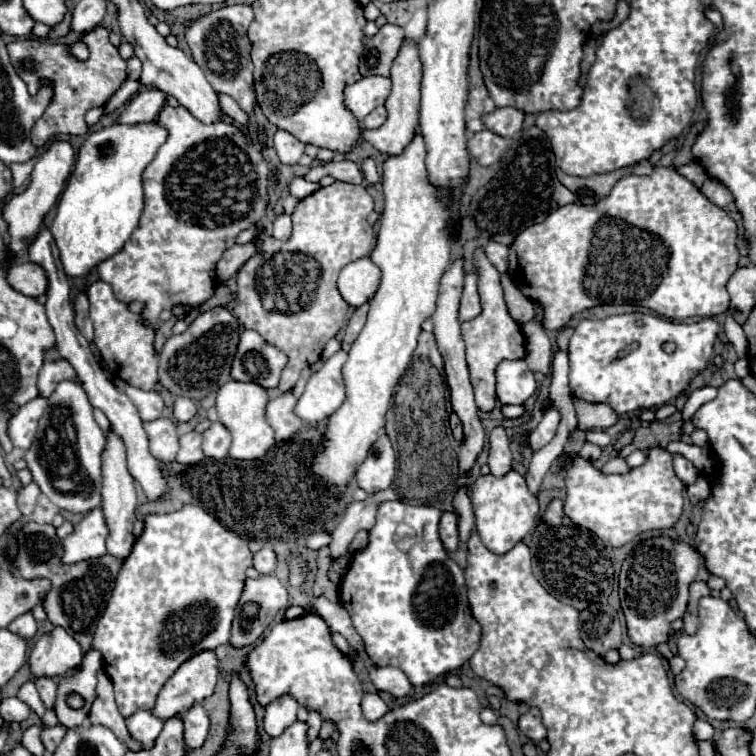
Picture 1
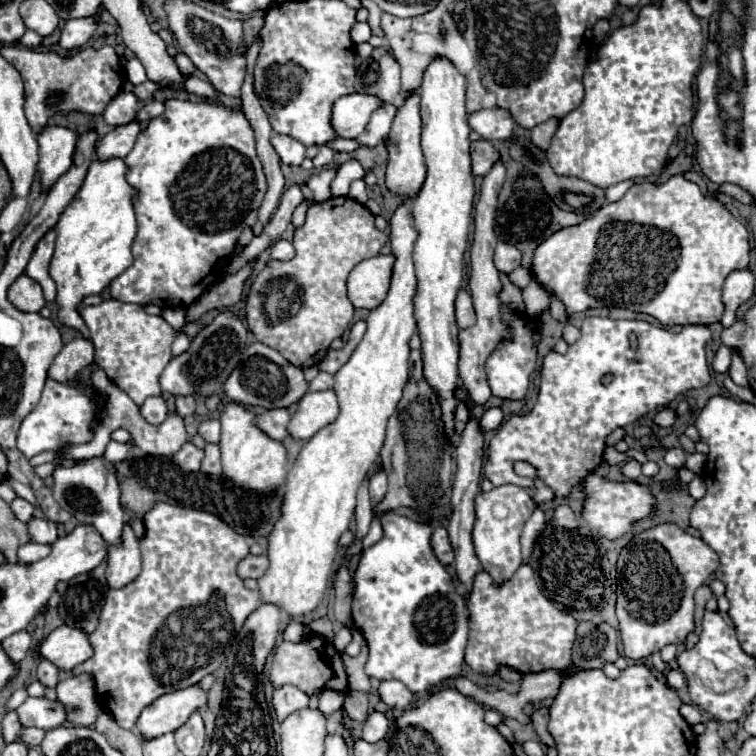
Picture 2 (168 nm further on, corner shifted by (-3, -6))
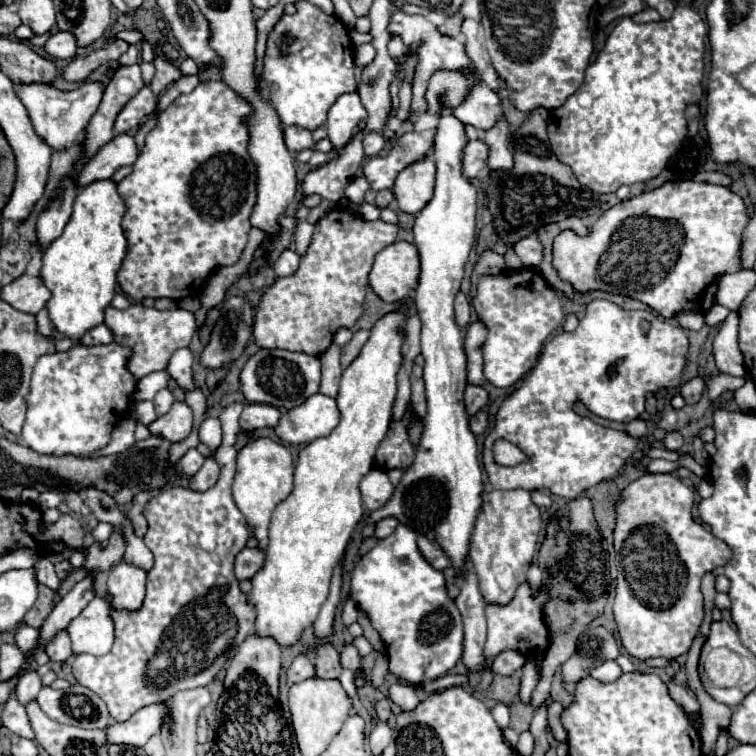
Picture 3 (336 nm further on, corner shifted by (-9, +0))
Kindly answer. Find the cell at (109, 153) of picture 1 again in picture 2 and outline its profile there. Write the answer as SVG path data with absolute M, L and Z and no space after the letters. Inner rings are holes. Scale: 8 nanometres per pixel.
M122 159L92 161L84 185L64 209L56 223L56 249L50 261L50 277L56 283L56 317L64 327L76 331L88 329L78 307L84 297L100 295L114 277L132 265L130 245L136 237L134 195L126 183L126 163Z

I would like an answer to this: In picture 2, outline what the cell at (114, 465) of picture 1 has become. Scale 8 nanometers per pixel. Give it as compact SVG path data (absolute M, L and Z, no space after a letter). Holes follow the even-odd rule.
M130 525L124 527L122 543L108 547L106 581L110 589L122 589L140 575L140 549Z

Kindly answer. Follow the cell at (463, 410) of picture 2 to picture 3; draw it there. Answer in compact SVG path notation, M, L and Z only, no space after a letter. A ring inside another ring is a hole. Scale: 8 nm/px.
M468 385L464 391L464 403L466 403L466 413L472 417L488 403L488 393L482 387Z

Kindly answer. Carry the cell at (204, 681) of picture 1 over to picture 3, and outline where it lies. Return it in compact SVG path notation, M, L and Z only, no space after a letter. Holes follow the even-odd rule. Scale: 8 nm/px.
M152 703L136 711L128 721L108 727L108 743L124 743L132 747L144 747L146 741L156 735L168 715L166 703Z

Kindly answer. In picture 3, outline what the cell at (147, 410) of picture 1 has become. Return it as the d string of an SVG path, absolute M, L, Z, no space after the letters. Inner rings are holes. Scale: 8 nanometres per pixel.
M162 389L162 391L158 391L158 393L156 393L156 397L154 397L156 415L158 415L158 417L160 417L160 415L166 415L166 413L170 411L172 403L174 403L174 397L172 397L172 393L170 393L168 389Z

